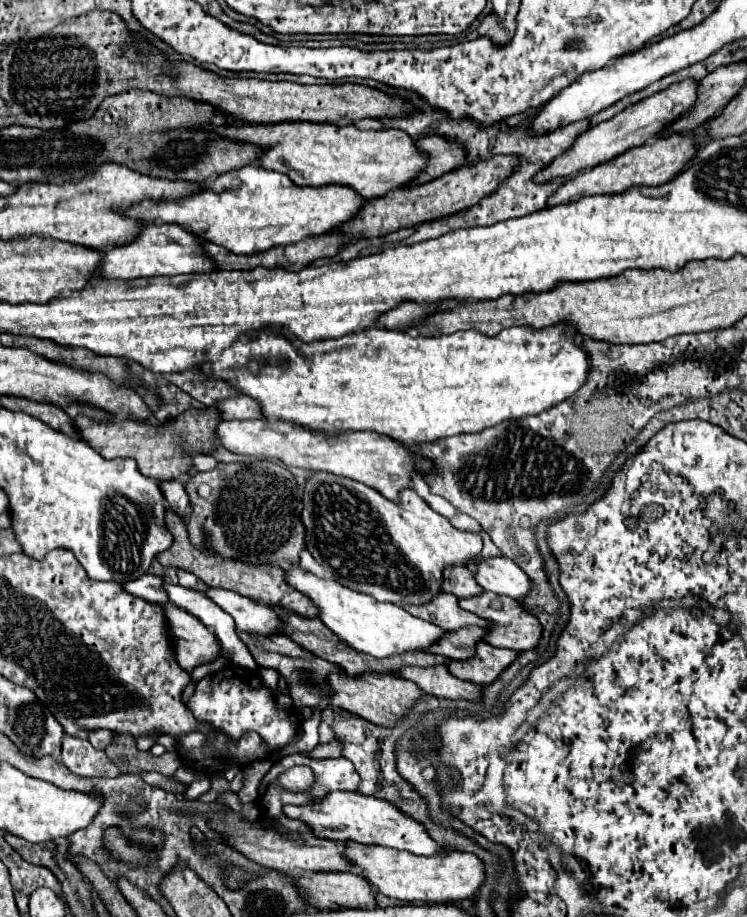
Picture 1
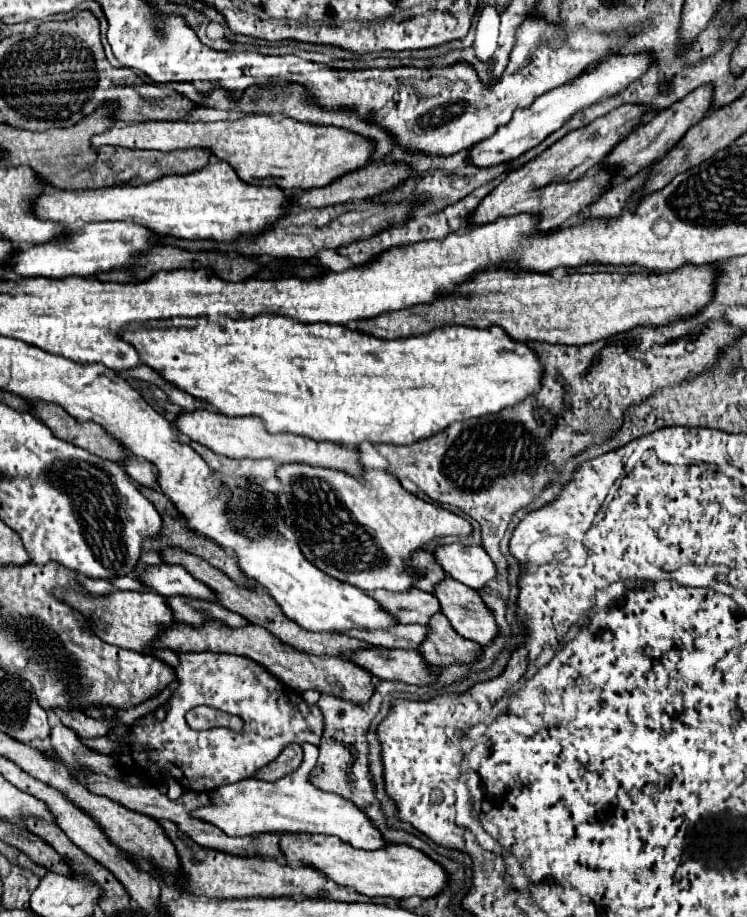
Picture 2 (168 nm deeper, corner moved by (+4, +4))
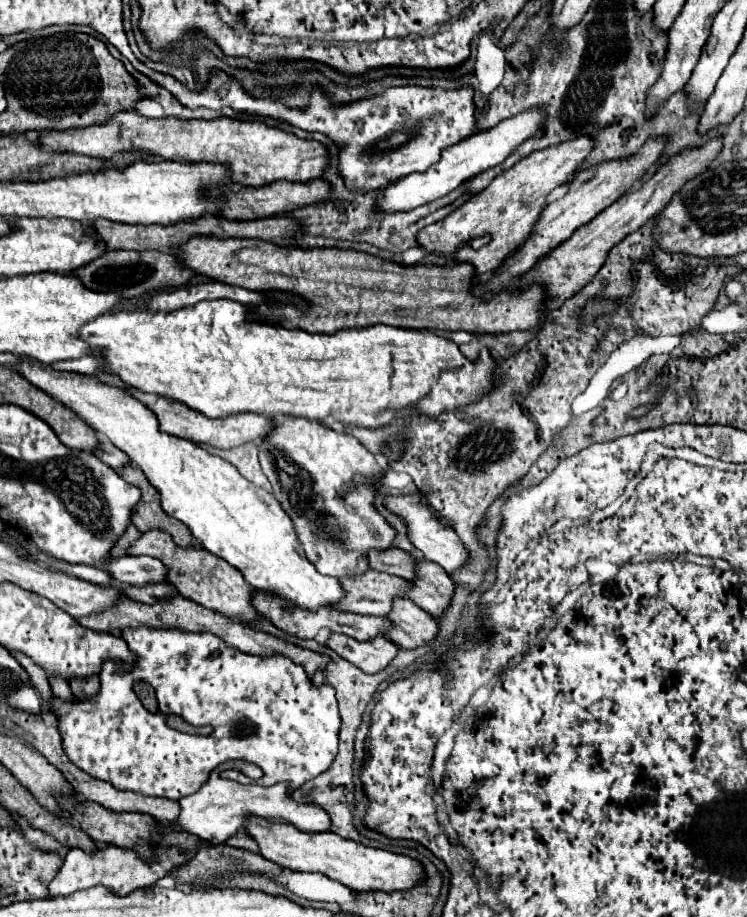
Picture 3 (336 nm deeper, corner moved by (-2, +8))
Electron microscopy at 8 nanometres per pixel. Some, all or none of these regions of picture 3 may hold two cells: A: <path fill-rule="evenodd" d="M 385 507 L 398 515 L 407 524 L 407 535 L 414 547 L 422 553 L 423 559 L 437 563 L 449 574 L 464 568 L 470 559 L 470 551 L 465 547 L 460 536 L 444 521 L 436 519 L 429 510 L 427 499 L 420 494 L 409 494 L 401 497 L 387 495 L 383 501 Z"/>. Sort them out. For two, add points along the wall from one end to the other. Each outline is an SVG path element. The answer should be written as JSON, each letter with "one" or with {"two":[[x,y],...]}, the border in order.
{"A":"one"}

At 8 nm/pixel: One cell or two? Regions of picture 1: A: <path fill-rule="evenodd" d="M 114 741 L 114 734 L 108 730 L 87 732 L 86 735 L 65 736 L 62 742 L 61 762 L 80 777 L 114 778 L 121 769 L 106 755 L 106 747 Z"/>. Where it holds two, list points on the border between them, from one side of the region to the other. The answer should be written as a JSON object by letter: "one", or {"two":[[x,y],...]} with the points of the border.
{"A":{"two":[[86,735],[87,739],[96,749],[104,750]]}}

